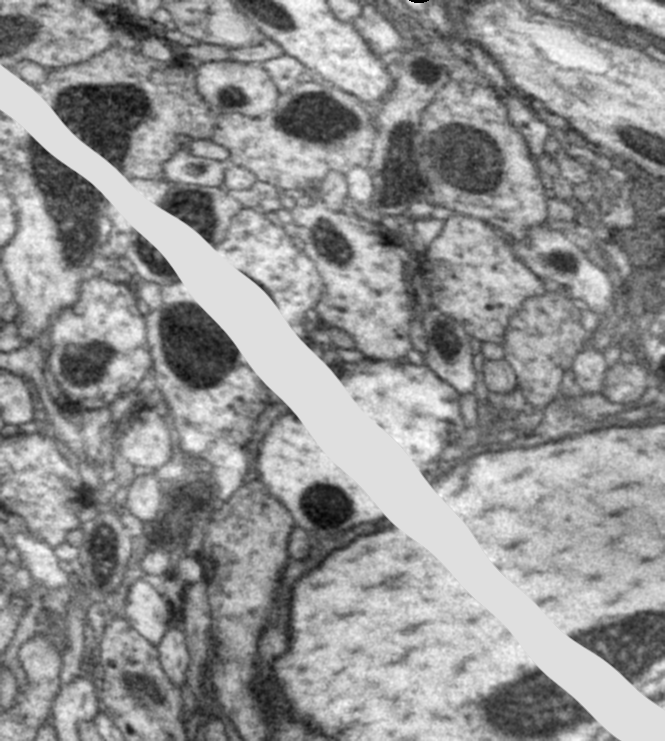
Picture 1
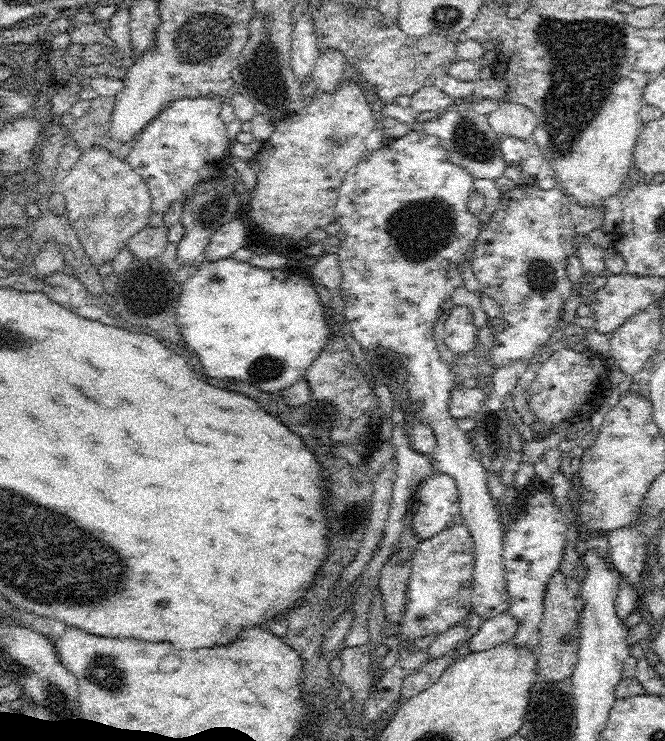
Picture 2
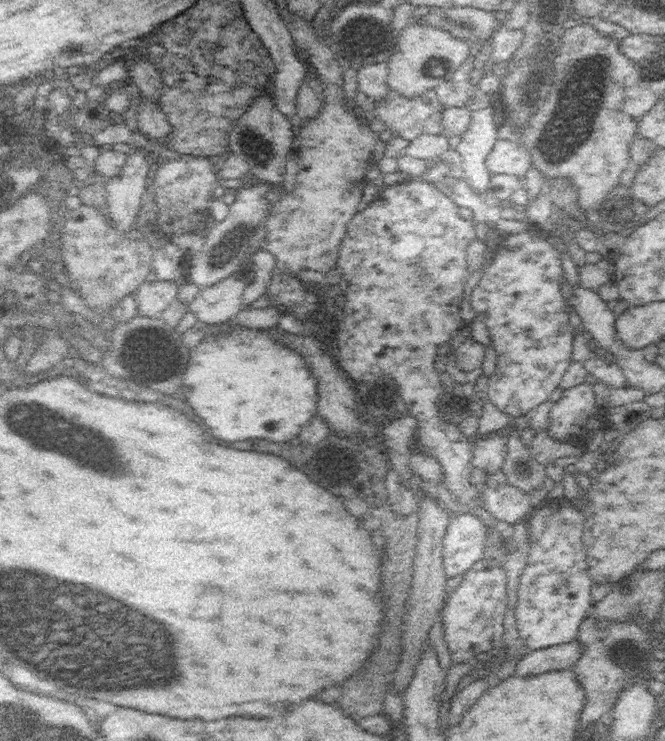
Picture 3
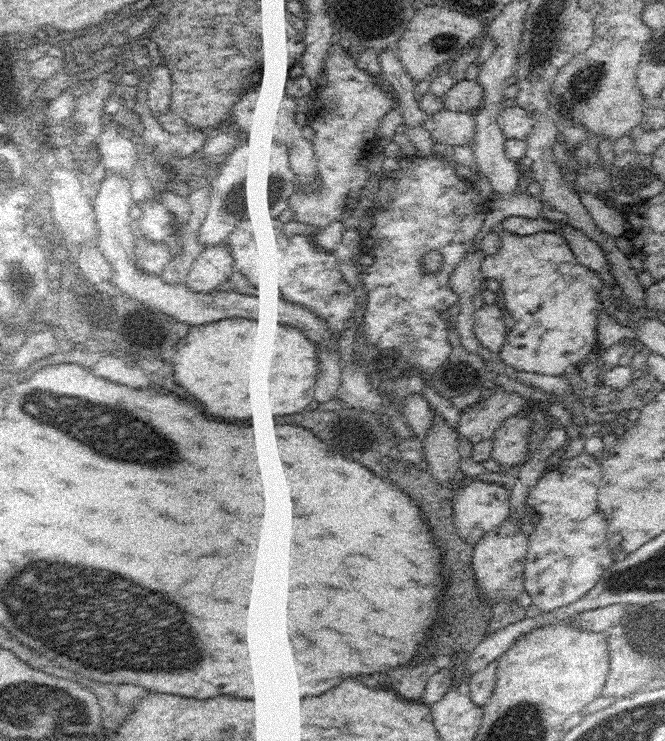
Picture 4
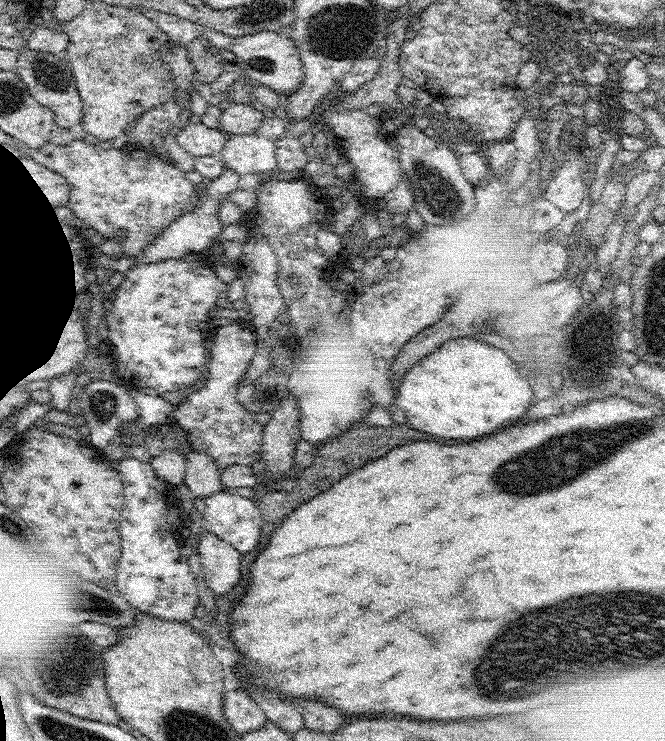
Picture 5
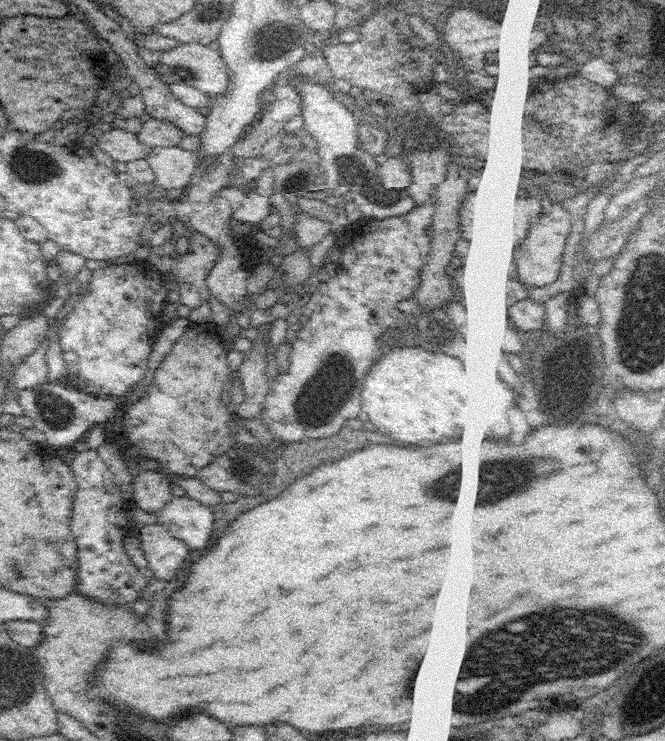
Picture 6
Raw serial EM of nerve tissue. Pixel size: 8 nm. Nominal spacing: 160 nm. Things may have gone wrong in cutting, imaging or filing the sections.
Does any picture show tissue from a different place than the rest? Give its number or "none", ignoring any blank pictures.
none

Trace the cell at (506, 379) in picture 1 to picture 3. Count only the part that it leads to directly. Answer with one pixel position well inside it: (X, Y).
(152, 297)

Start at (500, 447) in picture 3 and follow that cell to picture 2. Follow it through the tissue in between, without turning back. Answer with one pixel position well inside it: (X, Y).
(465, 403)

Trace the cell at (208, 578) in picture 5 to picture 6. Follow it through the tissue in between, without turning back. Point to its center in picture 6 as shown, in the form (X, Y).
(167, 553)

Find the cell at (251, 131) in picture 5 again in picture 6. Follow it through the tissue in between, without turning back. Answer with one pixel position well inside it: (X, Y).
(156, 133)

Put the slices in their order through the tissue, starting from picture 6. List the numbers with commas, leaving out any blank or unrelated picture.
6, 5, 4, 3, 2, 1

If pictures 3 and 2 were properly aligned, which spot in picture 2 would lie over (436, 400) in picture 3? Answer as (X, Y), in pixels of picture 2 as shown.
(428, 355)

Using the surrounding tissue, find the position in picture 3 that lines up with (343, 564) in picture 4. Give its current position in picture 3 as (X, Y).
(321, 591)

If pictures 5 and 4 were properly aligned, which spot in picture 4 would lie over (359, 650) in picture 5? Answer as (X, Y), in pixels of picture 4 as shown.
(372, 631)

